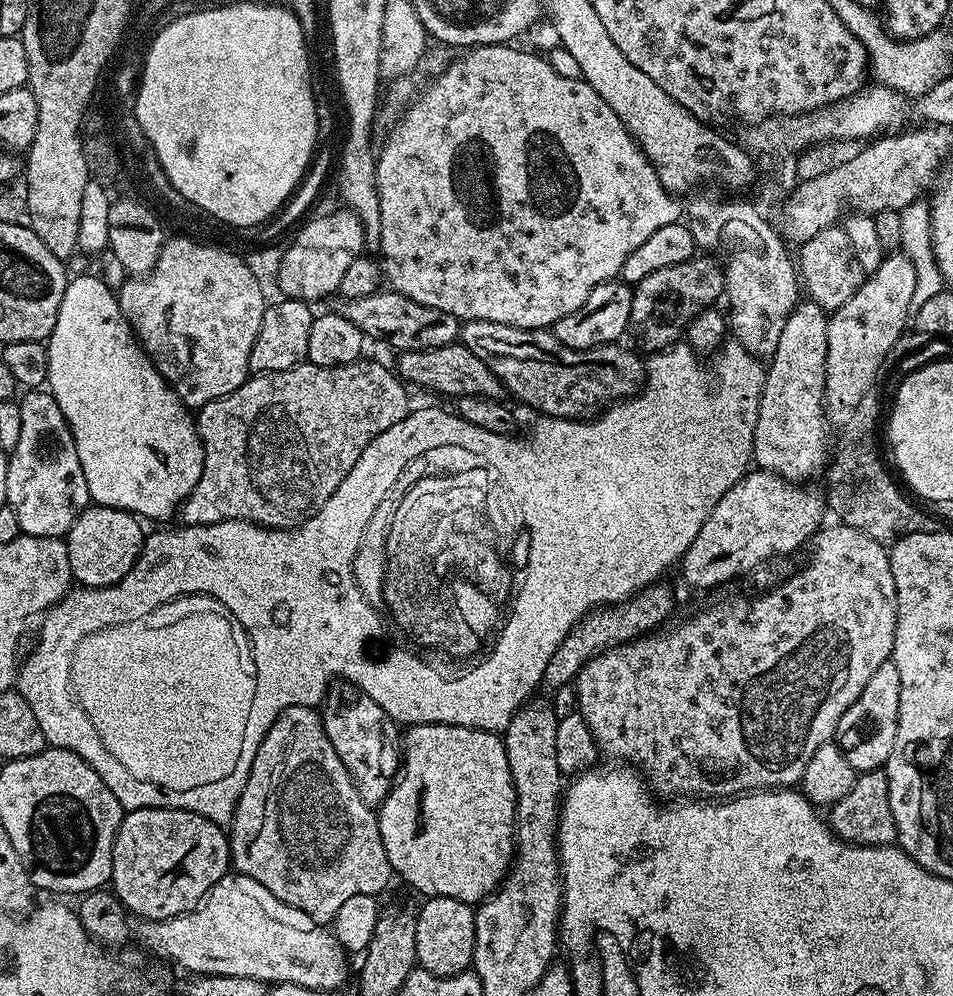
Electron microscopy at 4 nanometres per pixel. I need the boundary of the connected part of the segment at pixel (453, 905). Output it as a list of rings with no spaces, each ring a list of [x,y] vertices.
[[[429,896],[423,901],[424,905],[419,905],[416,914],[416,933],[414,942],[416,943],[416,962],[421,968],[425,968],[430,974],[435,976],[457,976],[460,972],[469,971],[472,967],[472,955],[474,954],[474,934],[476,933],[476,913],[473,905],[462,902],[458,898],[446,898],[445,896]]]

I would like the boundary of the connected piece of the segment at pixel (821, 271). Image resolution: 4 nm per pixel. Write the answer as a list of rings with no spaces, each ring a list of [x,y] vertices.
[[[833,226],[814,234],[814,238],[799,245],[798,252],[798,273],[803,291],[807,299],[815,302],[825,313],[831,314],[846,306],[846,302],[850,302],[850,298],[854,298],[854,294],[858,294],[864,285],[864,271],[862,266],[858,266],[854,246],[850,246],[850,238],[846,238],[843,227]]]

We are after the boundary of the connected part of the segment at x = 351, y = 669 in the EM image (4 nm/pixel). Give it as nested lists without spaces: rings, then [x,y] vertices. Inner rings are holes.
[[[735,338],[729,339],[727,342],[724,342],[719,347],[718,351],[711,357],[712,360],[712,368],[703,368],[702,365],[700,365],[701,357],[697,355],[696,352],[692,350],[692,348],[689,347],[687,343],[684,342],[677,342],[672,345],[670,348],[665,348],[663,352],[657,352],[655,354],[649,355],[646,360],[646,379],[639,391],[639,393],[629,399],[619,401],[611,407],[609,407],[607,410],[599,413],[595,418],[588,418],[588,419],[582,419],[582,420],[564,420],[560,416],[549,416],[547,418],[540,418],[540,421],[536,424],[536,429],[533,430],[532,433],[529,434],[528,437],[525,438],[525,440],[516,440],[517,437],[515,435],[510,436],[503,436],[502,434],[490,434],[490,430],[482,430],[482,426],[474,426],[470,422],[466,422],[463,418],[460,416],[457,416],[455,411],[449,410],[448,412],[444,408],[416,408],[413,407],[411,411],[409,411],[408,416],[406,418],[402,418],[402,422],[394,422],[394,426],[390,426],[390,430],[382,430],[382,434],[378,434],[375,436],[374,439],[370,442],[370,446],[366,446],[366,450],[362,450],[362,454],[358,454],[358,462],[354,462],[354,467],[350,469],[350,474],[346,474],[346,478],[342,478],[341,484],[338,485],[338,490],[334,490],[334,494],[330,494],[330,498],[326,502],[326,506],[322,506],[322,510],[318,510],[318,514],[314,514],[305,522],[304,524],[300,525],[298,528],[261,528],[259,524],[252,523],[251,520],[223,520],[222,522],[214,522],[213,524],[189,524],[187,526],[179,526],[180,528],[172,528],[169,530],[169,532],[156,532],[153,534],[145,535],[144,538],[144,545],[142,546],[142,550],[138,554],[138,558],[134,562],[134,566],[132,567],[129,572],[126,573],[126,575],[119,580],[117,584],[111,584],[110,586],[106,586],[105,588],[85,588],[81,587],[79,590],[72,590],[69,591],[68,595],[64,597],[64,599],[58,601],[52,608],[49,608],[47,612],[43,613],[42,619],[39,621],[40,624],[40,641],[36,644],[36,649],[33,650],[32,653],[29,654],[28,657],[25,655],[23,657],[22,663],[19,665],[18,668],[18,675],[16,678],[16,682],[14,685],[15,691],[20,692],[22,694],[22,698],[26,698],[26,702],[30,702],[30,710],[34,710],[34,718],[38,718],[38,726],[42,726],[42,734],[44,735],[44,743],[47,745],[47,747],[50,748],[61,748],[62,750],[70,750],[74,754],[78,754],[82,759],[89,764],[91,768],[95,770],[95,772],[98,774],[98,778],[102,778],[102,782],[106,782],[106,786],[110,786],[110,790],[114,790],[114,798],[118,798],[118,802],[121,806],[123,806],[125,812],[133,812],[134,810],[142,810],[143,808],[177,808],[178,810],[186,810],[187,812],[193,812],[194,814],[198,814],[202,818],[206,818],[210,822],[214,822],[215,824],[221,825],[221,826],[228,826],[232,823],[232,815],[234,814],[234,810],[236,809],[236,803],[238,802],[238,798],[242,794],[242,790],[246,786],[246,778],[250,774],[250,766],[254,762],[254,754],[258,750],[258,746],[263,742],[263,740],[266,738],[266,734],[270,730],[270,726],[274,726],[274,722],[278,718],[278,714],[282,710],[286,710],[290,706],[306,706],[307,708],[316,708],[317,706],[323,705],[324,698],[328,694],[328,689],[330,687],[330,682],[335,681],[337,678],[339,678],[341,681],[347,682],[349,684],[356,684],[359,686],[360,689],[363,690],[366,694],[370,694],[370,698],[374,698],[374,702],[378,702],[378,706],[382,706],[382,710],[386,710],[386,714],[388,715],[388,719],[395,722],[397,725],[400,726],[411,726],[413,724],[449,724],[450,726],[466,726],[467,728],[480,728],[483,732],[494,732],[497,734],[503,733],[504,729],[508,728],[510,726],[510,722],[514,718],[514,714],[516,712],[519,712],[521,708],[524,707],[526,701],[529,699],[528,696],[531,694],[532,691],[535,690],[537,687],[538,689],[541,687],[542,681],[544,679],[544,671],[546,670],[546,666],[550,662],[550,658],[554,654],[556,650],[560,646],[562,646],[562,642],[565,640],[566,637],[568,637],[569,634],[572,633],[573,630],[576,629],[577,624],[580,623],[580,620],[588,615],[589,612],[591,612],[593,609],[596,608],[602,608],[605,606],[611,606],[614,604],[622,604],[626,600],[632,599],[633,596],[641,593],[644,591],[645,588],[648,587],[649,584],[655,584],[657,581],[661,579],[660,576],[663,574],[664,571],[667,570],[667,568],[675,569],[677,565],[681,563],[684,559],[684,555],[686,554],[686,550],[692,545],[694,542],[694,538],[698,538],[698,530],[702,530],[702,526],[706,522],[706,518],[712,513],[714,510],[714,506],[718,506],[718,502],[722,498],[722,494],[726,494],[726,490],[730,490],[732,487],[734,487],[735,484],[737,484],[741,478],[745,476],[745,474],[749,471],[750,465],[753,463],[752,458],[752,443],[754,442],[754,426],[758,422],[758,406],[760,405],[760,399],[762,398],[762,390],[764,389],[764,373],[766,371],[765,365],[761,363],[757,357],[753,356],[751,353],[747,352],[743,346],[737,341]],[[451,444],[455,445],[465,445],[468,449],[468,452],[473,456],[477,461],[483,462],[493,473],[495,471],[498,475],[499,483],[503,484],[505,488],[511,488],[512,493],[516,495],[516,501],[518,502],[518,506],[522,510],[522,518],[524,519],[524,528],[526,529],[526,532],[529,532],[528,536],[528,569],[524,572],[524,581],[519,581],[518,587],[515,589],[514,592],[514,599],[511,601],[510,609],[512,608],[512,613],[508,616],[508,621],[504,624],[504,629],[500,632],[500,637],[496,640],[496,645],[492,648],[492,653],[489,654],[488,657],[485,658],[484,661],[481,662],[480,665],[477,666],[477,668],[472,668],[469,670],[468,673],[465,674],[465,676],[443,676],[442,673],[438,672],[436,669],[431,668],[430,665],[427,664],[426,661],[423,660],[420,656],[415,656],[412,652],[388,652],[385,654],[385,656],[368,656],[368,643],[371,642],[372,639],[375,638],[376,635],[380,632],[380,612],[377,611],[377,609],[374,609],[370,606],[370,602],[366,602],[366,598],[362,594],[362,590],[358,590],[358,582],[356,579],[352,576],[352,567],[354,566],[354,554],[358,554],[358,546],[362,542],[362,534],[366,534],[366,526],[370,526],[370,518],[374,514],[374,510],[378,510],[378,502],[382,502],[382,498],[386,498],[386,494],[390,491],[392,491],[392,487],[394,486],[394,482],[398,482],[398,474],[402,474],[402,470],[406,470],[406,466],[410,466],[410,462],[414,462],[414,458],[418,458],[419,456],[424,455],[427,451],[432,451],[437,449],[438,447],[442,446],[450,446]],[[199,595],[206,595],[206,596],[213,596],[218,602],[222,602],[224,605],[228,607],[230,610],[230,614],[234,619],[241,624],[241,626],[244,628],[244,633],[248,635],[248,645],[252,647],[252,653],[254,654],[254,666],[256,667],[256,685],[254,686],[254,702],[250,706],[250,715],[246,718],[246,738],[242,742],[242,752],[236,752],[236,764],[232,764],[232,768],[228,768],[228,772],[224,772],[224,776],[216,776],[216,780],[208,780],[208,784],[192,784],[192,788],[168,788],[168,784],[160,784],[160,780],[148,780],[148,776],[140,776],[140,772],[132,772],[132,768],[128,768],[128,764],[124,764],[124,760],[120,760],[120,756],[116,756],[116,752],[112,752],[112,744],[108,744],[108,740],[104,740],[104,732],[100,732],[100,724],[96,724],[96,720],[92,720],[92,712],[88,712],[88,704],[84,704],[84,700],[80,700],[80,688],[76,688],[76,668],[80,668],[80,656],[84,656],[84,648],[88,648],[88,644],[92,644],[92,640],[96,640],[96,636],[104,636],[104,632],[116,632],[116,628],[132,628],[132,624],[140,624],[140,620],[148,620],[148,616],[151,614],[151,616],[156,616],[156,608],[159,604],[168,604],[172,600],[177,600],[180,596],[199,596]]]

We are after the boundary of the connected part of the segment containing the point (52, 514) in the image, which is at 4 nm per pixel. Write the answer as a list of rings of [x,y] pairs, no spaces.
[[[28,390],[19,397],[22,435],[8,458],[6,470],[7,507],[18,514],[18,526],[26,536],[67,537],[70,526],[89,507],[86,474],[78,462],[74,434],[62,414],[62,406],[47,390]]]

